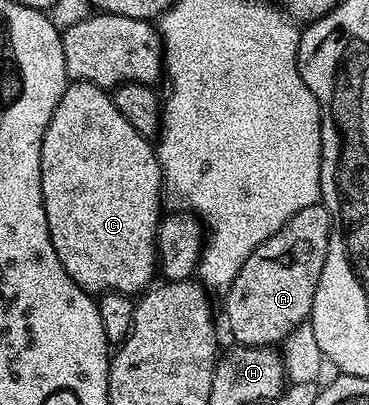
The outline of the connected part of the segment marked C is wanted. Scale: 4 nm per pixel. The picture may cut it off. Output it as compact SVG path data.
M80 81L66 86L51 121L45 126L41 188L51 245L55 245L63 269L67 269L75 285L94 297L100 297L106 291L133 297L154 282L153 274L156 276L159 271L157 225L163 218L161 166L154 144L140 135L119 109L115 109L112 94L106 88Z

